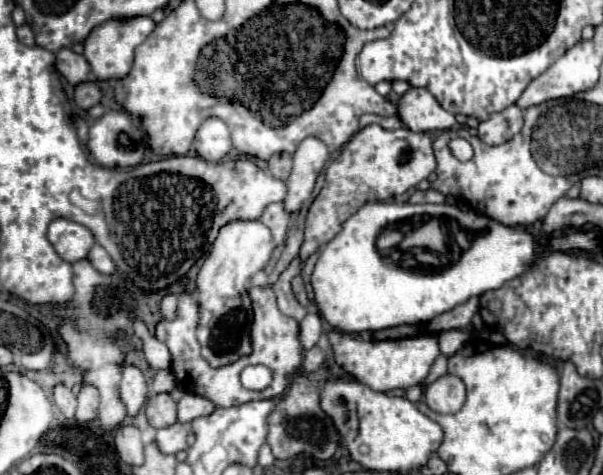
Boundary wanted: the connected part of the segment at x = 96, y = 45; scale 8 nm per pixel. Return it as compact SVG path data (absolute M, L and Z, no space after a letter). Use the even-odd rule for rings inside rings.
M134 17L134 19L112 19L96 27L90 37L84 41L86 49L86 61L90 63L90 71L96 81L110 81L110 79L122 79L130 73L132 61L134 61L134 49L136 43L144 41L154 31L154 21L150 17Z

